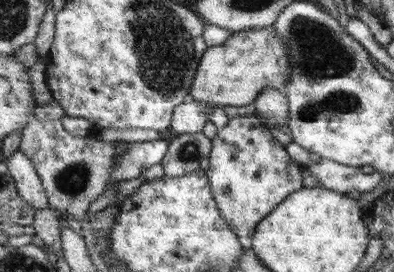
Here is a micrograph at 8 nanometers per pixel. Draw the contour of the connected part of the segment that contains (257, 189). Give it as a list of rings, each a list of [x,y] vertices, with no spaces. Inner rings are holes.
[[[256,113],[229,118],[227,125],[219,130],[216,138],[213,138],[213,147],[209,156],[210,166],[207,175],[211,181],[212,192],[223,217],[241,238],[254,236],[261,220],[270,215],[293,192],[304,188],[304,182],[302,182],[305,178],[304,167],[292,161],[282,142],[276,142],[270,136],[272,131],[263,121]]]

